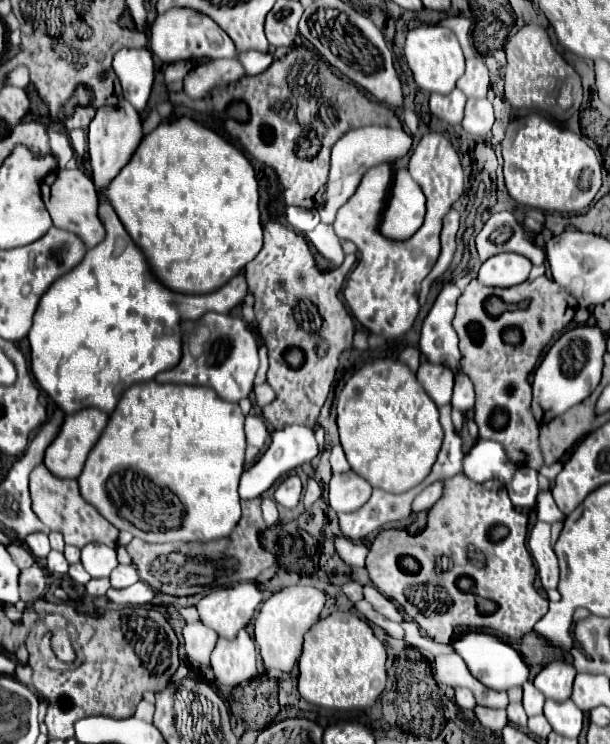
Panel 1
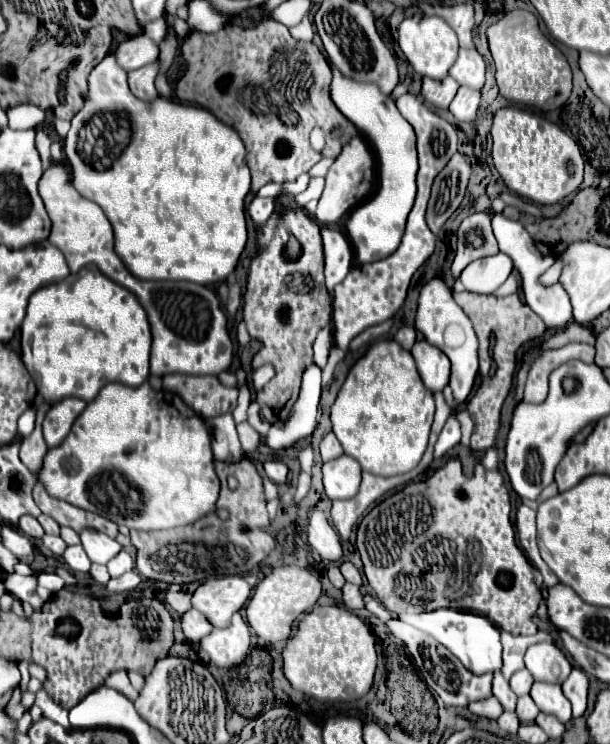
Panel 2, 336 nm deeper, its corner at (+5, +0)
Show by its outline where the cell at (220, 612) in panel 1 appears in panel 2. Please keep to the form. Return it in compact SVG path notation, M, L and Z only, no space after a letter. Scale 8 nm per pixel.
M242 575L208 579L192 595L192 607L206 615L214 627L228 625L230 617L246 603L252 587Z

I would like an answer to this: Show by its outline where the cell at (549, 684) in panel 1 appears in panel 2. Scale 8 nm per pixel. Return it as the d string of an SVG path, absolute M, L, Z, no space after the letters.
M548 641L530 645L524 661L526 661L526 669L532 673L536 681L564 683L564 679L572 671L572 665L564 655L564 651Z

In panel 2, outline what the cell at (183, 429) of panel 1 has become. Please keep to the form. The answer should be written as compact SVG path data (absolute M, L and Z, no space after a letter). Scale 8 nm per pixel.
M122 383L106 385L74 421L68 437L46 451L38 481L56 499L64 499L84 511L94 511L138 531L190 525L214 509L220 491L206 423L180 397L168 391L154 391L148 383L140 387Z

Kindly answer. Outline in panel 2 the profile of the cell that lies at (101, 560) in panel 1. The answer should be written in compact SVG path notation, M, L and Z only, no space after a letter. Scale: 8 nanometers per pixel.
M82 529L80 537L82 537L82 545L84 545L86 555L88 555L90 561L94 561L94 563L106 565L106 561L122 549L116 539L108 537L108 535L102 533L102 531L96 531L96 529Z

